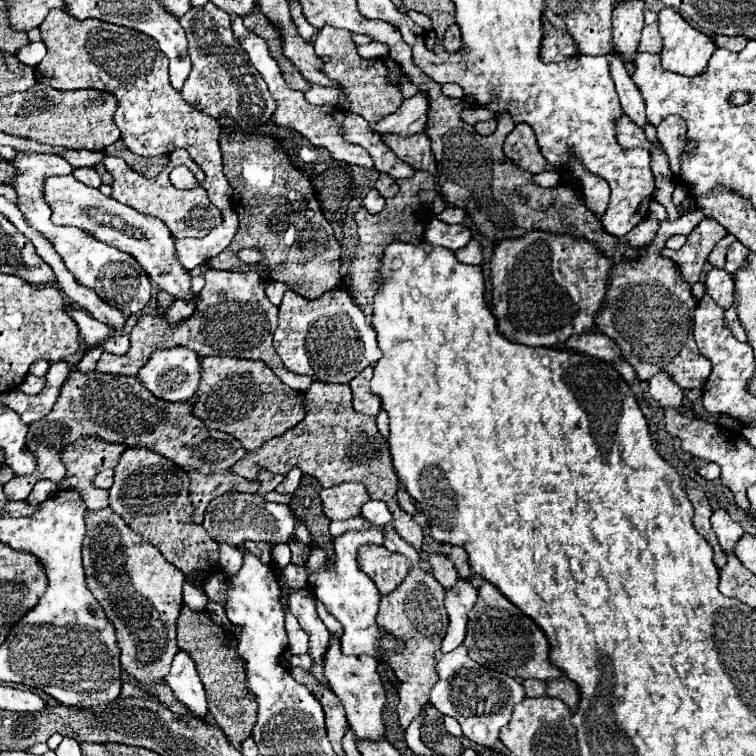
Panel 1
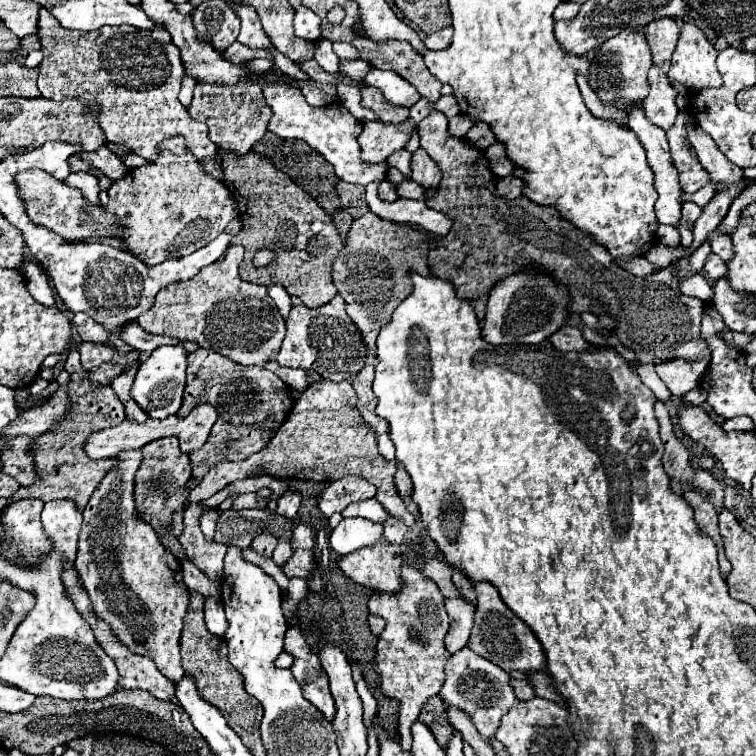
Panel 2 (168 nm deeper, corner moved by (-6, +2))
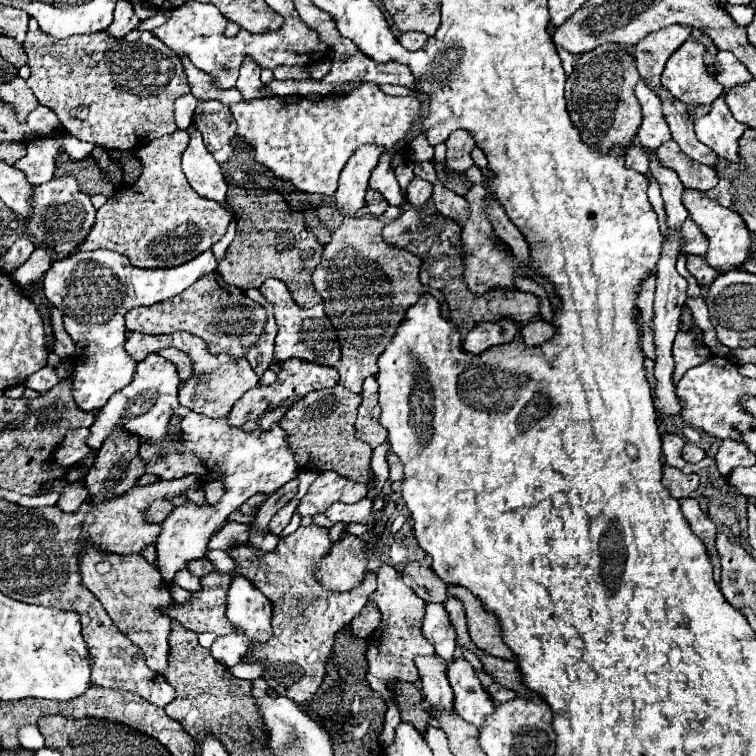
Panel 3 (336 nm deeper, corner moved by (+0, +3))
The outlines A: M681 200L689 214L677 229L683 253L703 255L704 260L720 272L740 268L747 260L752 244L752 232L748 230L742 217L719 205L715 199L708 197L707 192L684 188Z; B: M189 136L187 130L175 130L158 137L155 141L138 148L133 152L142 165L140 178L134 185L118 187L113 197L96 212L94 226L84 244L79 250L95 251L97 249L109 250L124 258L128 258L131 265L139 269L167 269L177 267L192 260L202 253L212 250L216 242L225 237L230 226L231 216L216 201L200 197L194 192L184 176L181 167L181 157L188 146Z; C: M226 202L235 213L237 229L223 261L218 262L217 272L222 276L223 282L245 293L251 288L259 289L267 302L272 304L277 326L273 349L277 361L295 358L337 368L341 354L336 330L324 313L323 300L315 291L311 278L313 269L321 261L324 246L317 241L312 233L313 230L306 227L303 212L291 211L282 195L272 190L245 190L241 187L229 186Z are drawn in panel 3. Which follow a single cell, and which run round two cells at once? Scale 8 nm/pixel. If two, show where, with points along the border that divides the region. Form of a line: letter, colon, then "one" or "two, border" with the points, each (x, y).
A: two, border (689, 215), (706, 240), (706, 249), (703, 256)
B: one
C: two, border (259, 288), (268, 278), (277, 278), (285, 284), (298, 305), (308, 308), (322, 303)

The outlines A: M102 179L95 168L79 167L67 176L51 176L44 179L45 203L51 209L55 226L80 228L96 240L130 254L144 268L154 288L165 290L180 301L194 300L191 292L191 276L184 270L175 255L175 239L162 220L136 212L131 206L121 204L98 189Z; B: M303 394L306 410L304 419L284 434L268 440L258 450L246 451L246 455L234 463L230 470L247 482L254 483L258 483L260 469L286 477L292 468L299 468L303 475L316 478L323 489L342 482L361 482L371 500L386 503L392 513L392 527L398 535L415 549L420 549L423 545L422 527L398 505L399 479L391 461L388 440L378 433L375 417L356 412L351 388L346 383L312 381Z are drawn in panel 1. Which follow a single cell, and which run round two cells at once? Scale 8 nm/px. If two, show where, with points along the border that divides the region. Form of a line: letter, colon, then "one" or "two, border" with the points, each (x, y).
A: two, border (71, 174), (83, 183), (97, 189)
B: one

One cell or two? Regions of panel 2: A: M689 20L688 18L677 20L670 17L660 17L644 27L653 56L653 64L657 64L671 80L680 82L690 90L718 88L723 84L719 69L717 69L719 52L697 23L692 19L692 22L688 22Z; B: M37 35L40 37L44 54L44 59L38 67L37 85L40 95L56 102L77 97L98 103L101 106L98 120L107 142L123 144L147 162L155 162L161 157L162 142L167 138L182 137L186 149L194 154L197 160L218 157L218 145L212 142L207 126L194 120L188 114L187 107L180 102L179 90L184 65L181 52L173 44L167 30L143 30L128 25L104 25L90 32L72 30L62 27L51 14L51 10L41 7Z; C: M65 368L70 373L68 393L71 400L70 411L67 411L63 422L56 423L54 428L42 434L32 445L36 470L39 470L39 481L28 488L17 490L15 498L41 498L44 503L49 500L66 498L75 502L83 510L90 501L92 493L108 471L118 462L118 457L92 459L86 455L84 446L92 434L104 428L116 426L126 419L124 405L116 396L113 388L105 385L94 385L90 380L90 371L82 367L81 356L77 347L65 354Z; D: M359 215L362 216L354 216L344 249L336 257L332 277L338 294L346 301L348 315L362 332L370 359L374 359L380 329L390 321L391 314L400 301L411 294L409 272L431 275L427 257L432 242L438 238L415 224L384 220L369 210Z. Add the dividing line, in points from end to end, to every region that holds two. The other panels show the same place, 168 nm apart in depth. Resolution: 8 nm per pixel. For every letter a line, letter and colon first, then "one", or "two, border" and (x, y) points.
A: two, border (678, 20), (678, 38), (667, 72)
B: one
C: one
D: one

